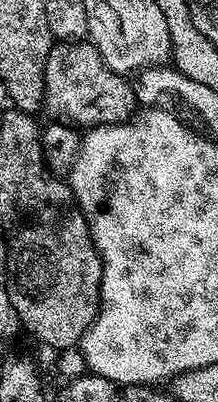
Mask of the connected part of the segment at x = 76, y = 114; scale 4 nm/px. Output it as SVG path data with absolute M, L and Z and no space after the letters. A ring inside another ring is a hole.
M90 40L59 41L52 44L45 63L43 109L56 122L76 127L116 125L135 116L135 87L124 74L114 73L103 62Z

